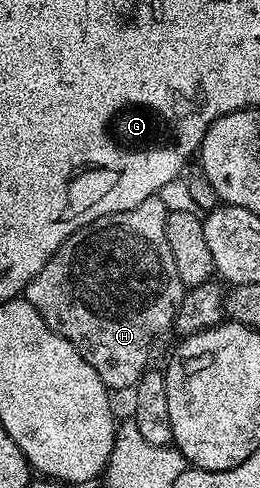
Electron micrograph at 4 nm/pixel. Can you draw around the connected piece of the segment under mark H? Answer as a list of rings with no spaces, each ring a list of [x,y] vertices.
[[[155,196],[131,210],[102,215],[68,236],[24,291],[26,301],[44,316],[48,328],[72,343],[76,352],[96,368],[96,376],[100,376],[111,392],[129,391],[138,385],[142,373],[148,369],[146,361],[158,333],[174,326],[178,305],[184,297],[184,287],[172,261],[172,248],[168,248],[168,235],[164,233],[167,213],[160,198]]]

